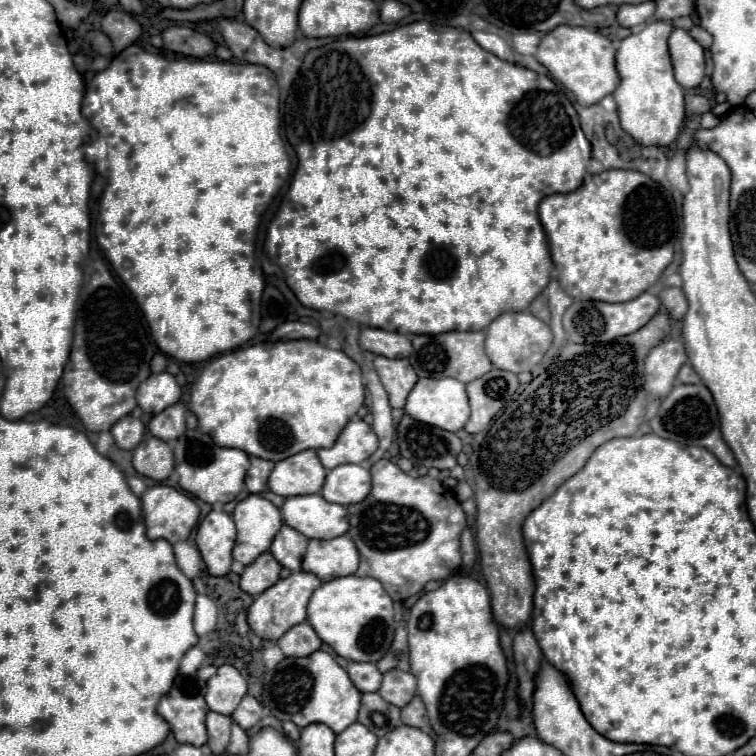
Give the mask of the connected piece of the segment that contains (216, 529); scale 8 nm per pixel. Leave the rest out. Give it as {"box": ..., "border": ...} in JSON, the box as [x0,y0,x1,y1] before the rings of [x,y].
{"box":[195,510,235,576],"border":[[[211,510],[199,524],[195,542],[211,576],[227,576],[231,572],[235,524],[229,514]]]}

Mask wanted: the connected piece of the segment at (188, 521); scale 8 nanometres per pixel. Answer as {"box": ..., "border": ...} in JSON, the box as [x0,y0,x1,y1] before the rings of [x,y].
{"box":[141,484,199,544],"border":[[[157,484],[141,496],[147,538],[163,538],[171,544],[187,540],[199,520],[199,506],[171,486]]]}

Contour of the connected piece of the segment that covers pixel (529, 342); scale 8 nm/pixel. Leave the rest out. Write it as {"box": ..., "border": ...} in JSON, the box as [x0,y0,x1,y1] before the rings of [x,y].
{"box":[485,310,553,374],"border":[[[527,310],[503,312],[487,326],[487,344],[485,344],[487,356],[491,356],[491,362],[497,368],[503,368],[507,372],[519,374],[525,370],[533,370],[541,362],[545,352],[551,348],[551,344],[553,344],[551,328]]]}

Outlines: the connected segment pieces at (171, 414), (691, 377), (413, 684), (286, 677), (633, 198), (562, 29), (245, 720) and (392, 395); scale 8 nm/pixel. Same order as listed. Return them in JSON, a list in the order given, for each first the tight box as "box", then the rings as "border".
[{"box":[149,404,185,442],"border":[[[173,404],[171,408],[165,408],[157,416],[153,416],[149,422],[149,432],[151,436],[165,442],[179,438],[185,432],[185,404]]]},{"box":[679,364,701,384],"border":[[[685,364],[681,370],[679,370],[679,382],[683,382],[683,384],[699,384],[701,380],[699,380],[699,376],[697,376],[697,372],[689,366],[689,364]]]},{"box":[379,670,417,708],"border":[[[389,670],[383,674],[383,684],[379,688],[379,694],[389,704],[403,708],[415,696],[415,690],[417,690],[417,680],[411,672]]]},{"box":[263,652,361,734],"border":[[[313,652],[305,658],[285,658],[277,668],[265,672],[263,702],[279,720],[291,720],[305,728],[307,724],[327,724],[335,734],[357,722],[361,692],[351,684],[345,668],[329,652]]]},{"box":[539,170,675,302],"border":[[[605,170],[601,174],[595,174],[595,176],[587,176],[585,182],[569,192],[569,194],[551,194],[551,196],[545,196],[539,204],[539,218],[541,218],[541,224],[545,228],[545,234],[547,234],[547,240],[549,240],[549,250],[551,250],[551,259],[554,265],[553,274],[551,279],[557,279],[561,289],[565,290],[569,296],[577,298],[577,300],[603,300],[603,302],[627,302],[627,300],[633,300],[637,298],[639,294],[643,294],[647,288],[651,288],[661,272],[671,264],[673,260],[673,244],[675,244],[675,222],[673,222],[673,216],[671,216],[671,196],[669,192],[659,186],[655,180],[651,180],[649,176],[637,172],[637,170]]]},{"box":[535,26,619,106],"border":[[[557,26],[541,38],[535,58],[549,70],[549,74],[569,88],[581,106],[591,106],[603,96],[615,92],[619,86],[619,72],[615,68],[615,48],[607,36],[589,28]]]},{"box":[233,696,263,730],"border":[[[245,696],[241,700],[241,704],[237,706],[237,710],[233,712],[233,720],[243,728],[243,730],[249,730],[251,726],[255,726],[263,716],[263,708],[261,704],[253,698],[253,696]]]},{"box":[373,356,417,408],"border":[[[377,356],[373,360],[375,370],[379,372],[379,378],[389,394],[389,402],[393,408],[403,408],[405,398],[411,392],[411,388],[417,382],[417,374],[411,368],[411,362],[407,358],[391,360],[385,356]]]}]

